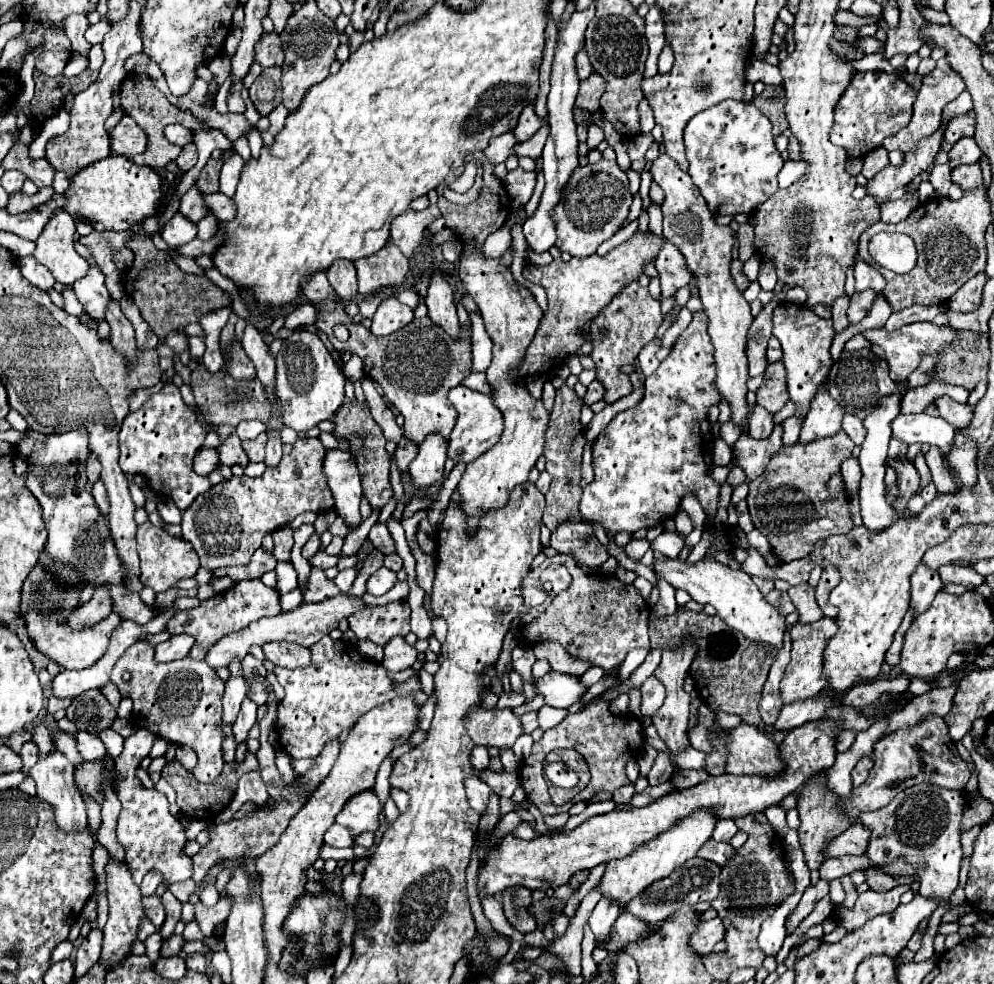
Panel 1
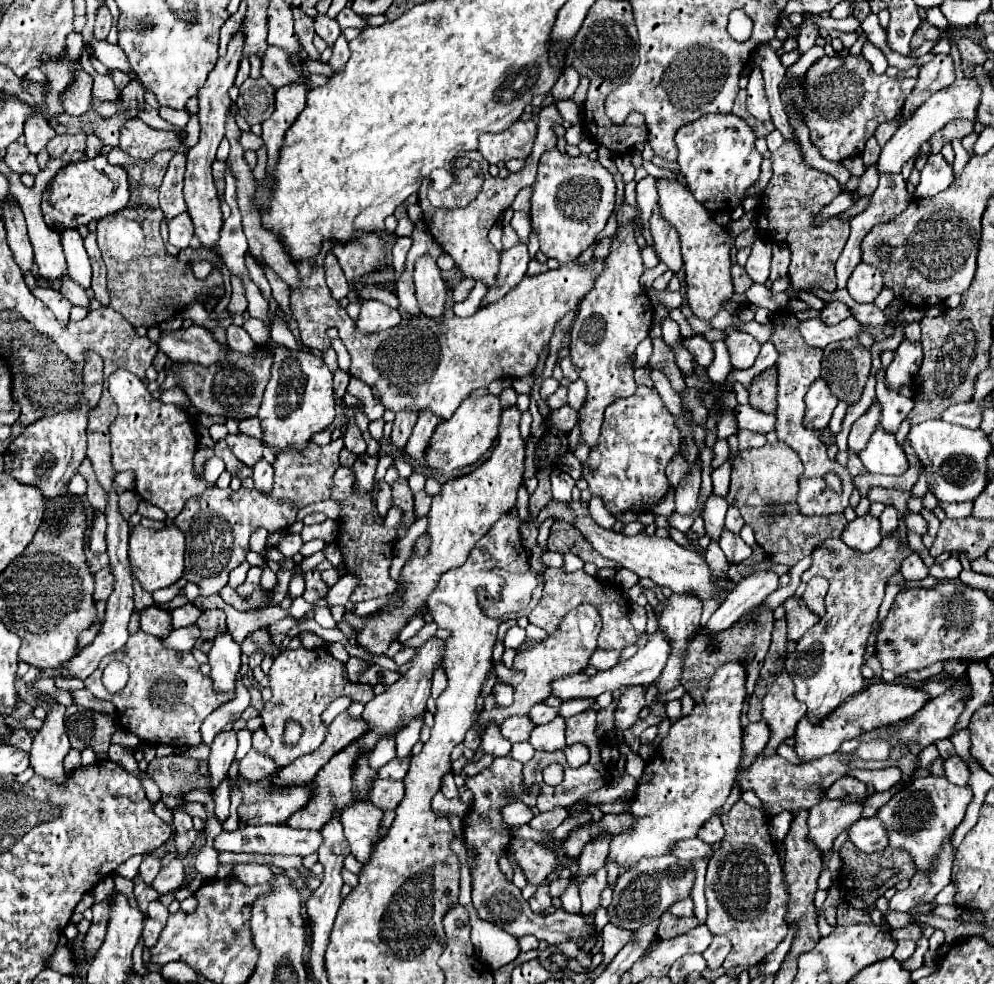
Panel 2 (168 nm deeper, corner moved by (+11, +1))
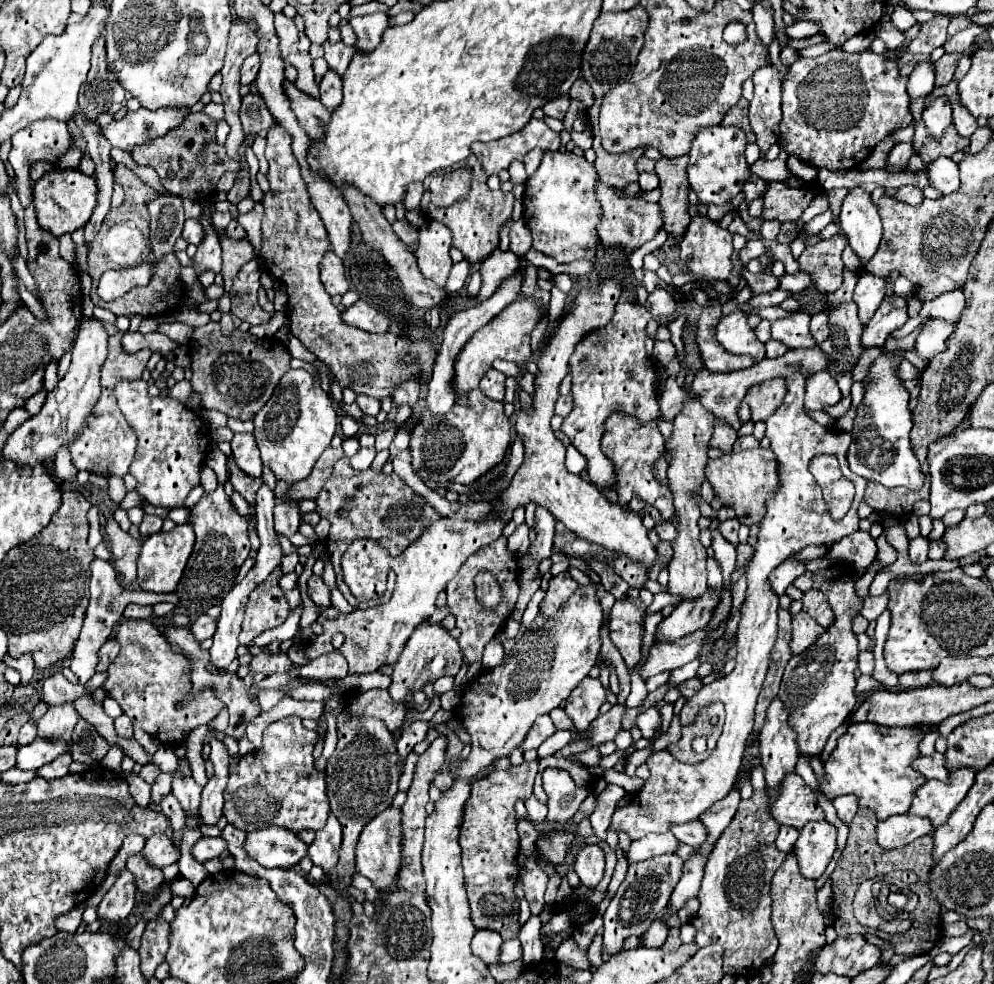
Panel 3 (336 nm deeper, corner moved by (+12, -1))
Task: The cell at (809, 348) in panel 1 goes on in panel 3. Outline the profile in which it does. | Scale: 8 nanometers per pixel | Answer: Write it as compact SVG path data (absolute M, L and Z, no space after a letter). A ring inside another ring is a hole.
M793 372L785 380L787 380L787 396L781 408L775 414L771 414L769 420L765 420L767 438L771 440L771 450L775 452L775 458L779 462L779 488L769 498L769 502L765 502L765 516L761 520L761 528L757 534L755 556L751 558L745 570L747 598L741 608L741 622L739 622L737 642L735 642L737 666L731 674L723 676L721 680L713 680L711 684L703 686L691 700L685 702L681 710L681 724L691 724L703 706L711 702L723 702L727 712L723 734L713 754L701 764L681 764L671 754L653 754L647 759L646 764L651 770L649 780L645 782L643 790L633 796L633 802L629 806L619 808L613 814L613 824L611 824L613 832L623 830L631 836L631 840L637 840L649 832L667 832L671 824L697 820L701 812L705 812L709 806L713 806L715 802L723 800L729 794L729 790L733 788L739 776L739 766L745 752L745 740L753 732L757 696L767 674L771 648L777 638L779 596L773 594L773 588L769 586L769 574L781 562L801 552L805 546L811 546L811 544L831 546L839 542L841 538L859 530L857 506L863 500L869 480L853 474L847 466L847 448L849 448L851 436L831 426L821 426L805 414L803 394L805 394L807 378L803 374ZM817 454L837 454L837 458L841 460L845 478L849 478L857 488L849 514L839 522L829 518L825 500L821 496L821 488L817 486L813 474L809 472L809 460Z

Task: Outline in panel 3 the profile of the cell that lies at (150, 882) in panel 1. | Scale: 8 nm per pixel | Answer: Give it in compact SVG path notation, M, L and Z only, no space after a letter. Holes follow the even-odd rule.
M153 834L153 838L147 840L141 854L155 866L163 868L169 864L175 864L181 856L179 848L173 844L173 840L167 834Z

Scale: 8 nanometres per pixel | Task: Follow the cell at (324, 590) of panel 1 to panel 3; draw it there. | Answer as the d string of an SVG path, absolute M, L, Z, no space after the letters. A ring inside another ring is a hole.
M311 576L309 578L309 588L307 588L311 600L317 604L317 606L323 606L323 608L329 608L331 602L329 602L329 588L327 584L323 582L321 576Z

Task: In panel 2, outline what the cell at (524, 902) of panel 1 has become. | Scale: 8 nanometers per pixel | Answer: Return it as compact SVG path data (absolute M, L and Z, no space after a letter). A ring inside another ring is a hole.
M512 756L504 758L494 758L492 766L478 772L476 776L466 778L466 786L474 792L474 802L472 802L472 814L476 818L466 818L464 820L464 834L466 834L466 844L476 850L476 866L472 870L472 902L478 910L478 916L486 922L494 922L514 938L522 938L526 934L536 936L538 940L546 940L550 946L560 944L560 942L588 942L588 940L598 940L600 932L596 930L596 924L588 924L582 914L570 916L570 912L556 910L554 914L540 916L530 910L528 900L522 898L520 888L516 888L498 868L498 858L504 854L508 842L512 840L510 828L502 822L500 818L500 806L506 802L502 800L502 792L514 790L520 800L528 806L536 806L536 794L530 788L530 792L522 792L522 762L514 760Z

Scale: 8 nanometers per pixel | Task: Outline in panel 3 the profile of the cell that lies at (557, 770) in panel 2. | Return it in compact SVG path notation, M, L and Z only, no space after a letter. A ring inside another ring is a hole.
M545 770L543 788L548 795L547 820L553 824L565 824L573 818L581 802L591 794L591 788L577 786L565 770Z

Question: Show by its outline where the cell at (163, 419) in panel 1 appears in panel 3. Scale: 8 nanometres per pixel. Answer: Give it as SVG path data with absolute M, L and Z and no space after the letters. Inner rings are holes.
M121 380L115 388L117 404L135 430L139 444L129 472L137 480L137 492L153 506L181 508L187 494L199 486L199 472L209 452L209 428L203 418L169 396L151 398L147 382Z

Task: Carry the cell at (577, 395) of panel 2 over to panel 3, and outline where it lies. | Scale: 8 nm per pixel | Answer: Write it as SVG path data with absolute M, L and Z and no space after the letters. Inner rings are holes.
M571 394L559 396L559 400L555 404L555 414L559 414L561 418L565 418L571 410L573 410L573 398L571 398Z

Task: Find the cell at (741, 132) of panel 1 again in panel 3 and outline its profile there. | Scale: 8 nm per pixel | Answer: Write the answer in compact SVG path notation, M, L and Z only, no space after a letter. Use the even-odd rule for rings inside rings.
M709 126L699 130L689 152L687 174L691 188L697 192L703 204L727 204L733 196L741 192L745 180L751 176L751 170L743 154L745 146L745 132L741 132L735 126Z

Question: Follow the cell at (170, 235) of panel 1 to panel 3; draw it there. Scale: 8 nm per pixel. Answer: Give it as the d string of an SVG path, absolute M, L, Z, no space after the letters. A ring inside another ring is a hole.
M187 220L181 236L183 236L189 244L199 246L199 244L201 244L201 240L205 238L205 230L203 230L203 226L201 226L201 222L199 222L199 220Z

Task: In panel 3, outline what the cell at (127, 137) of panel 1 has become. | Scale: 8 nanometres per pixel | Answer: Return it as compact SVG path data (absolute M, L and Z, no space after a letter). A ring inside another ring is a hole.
M201 112L189 114L187 120L177 130L171 130L167 136L157 138L145 146L137 146L131 156L137 164L155 168L161 178L161 184L171 194L177 194L177 196L189 198L189 200L195 200L197 194L213 194L215 196L217 180L225 172L239 170L239 164L233 162L233 158L229 158L225 154L225 146L217 144L215 128L217 128L215 118L209 118L207 114L201 114ZM201 150L205 150L205 162L201 162L201 158L199 158Z

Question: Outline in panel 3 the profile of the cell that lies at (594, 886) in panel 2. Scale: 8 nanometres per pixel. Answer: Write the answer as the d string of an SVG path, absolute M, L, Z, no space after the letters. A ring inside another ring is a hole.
M597 844L583 846L573 862L573 870L581 878L581 884L587 888L595 888L603 878L605 868L605 854Z

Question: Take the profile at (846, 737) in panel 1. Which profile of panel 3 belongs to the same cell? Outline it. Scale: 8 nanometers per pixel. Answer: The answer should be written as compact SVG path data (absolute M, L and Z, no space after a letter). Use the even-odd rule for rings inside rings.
M871 722L853 724L849 732L837 740L835 750L825 760L825 778L817 778L819 792L823 792L827 800L855 794L857 804L871 808L877 820L907 814L915 790L925 784L925 778L909 766L919 756L919 740L921 732L915 728L873 726Z

